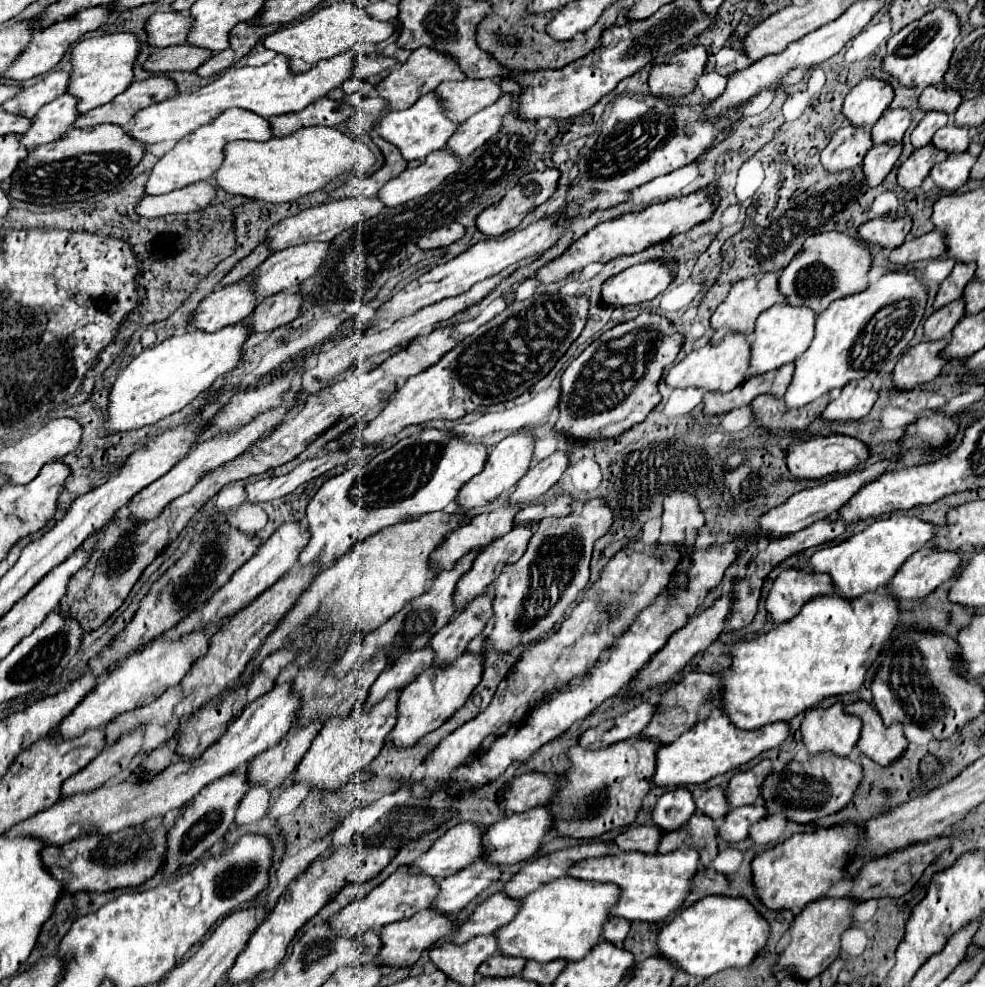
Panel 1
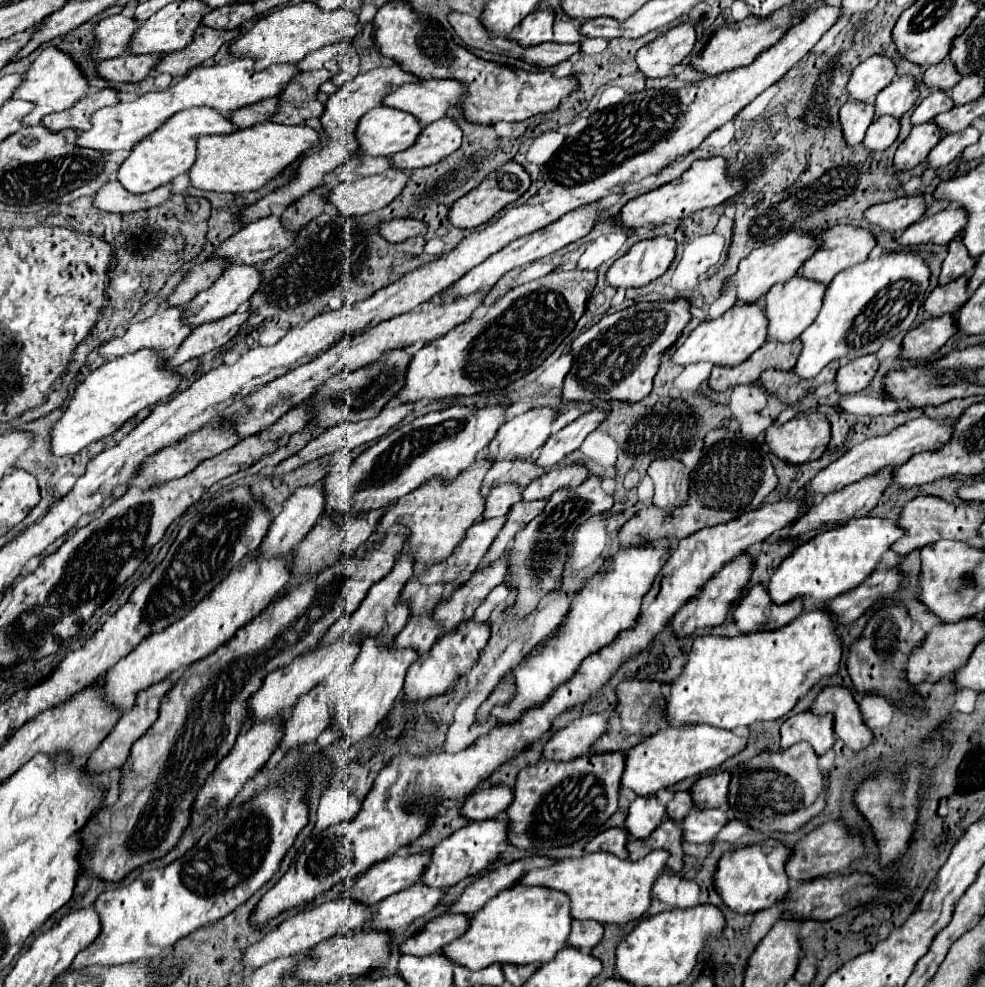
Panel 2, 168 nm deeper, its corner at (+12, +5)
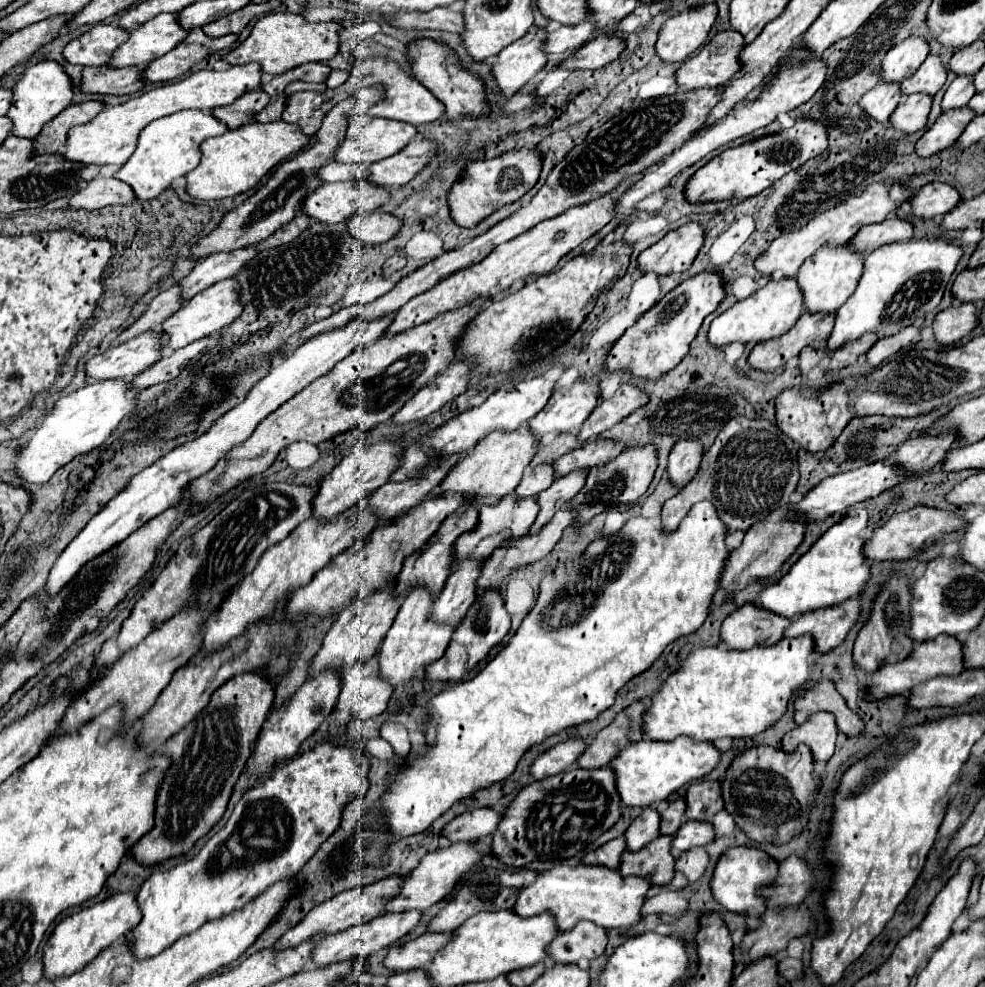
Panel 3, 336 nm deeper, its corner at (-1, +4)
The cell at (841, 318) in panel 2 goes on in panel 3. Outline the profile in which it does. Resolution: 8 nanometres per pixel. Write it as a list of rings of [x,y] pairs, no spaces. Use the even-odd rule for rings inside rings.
[[[908,239],[868,253],[856,291],[836,311],[826,353],[832,355],[846,343],[860,339],[864,333],[876,333],[878,339],[886,339],[912,323],[920,325],[922,319],[942,301],[944,289],[960,257],[962,249],[942,239]]]

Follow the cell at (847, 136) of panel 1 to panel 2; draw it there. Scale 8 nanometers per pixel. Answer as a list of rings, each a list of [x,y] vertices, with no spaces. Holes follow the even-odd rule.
[[[849,100],[849,102],[843,104],[839,116],[841,116],[841,126],[843,126],[845,142],[849,146],[855,146],[855,144],[863,142],[865,132],[867,132],[869,124],[875,118],[875,110],[873,110],[873,104]]]

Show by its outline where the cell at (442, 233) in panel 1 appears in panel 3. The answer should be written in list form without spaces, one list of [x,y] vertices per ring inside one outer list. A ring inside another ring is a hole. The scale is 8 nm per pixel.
[[[374,211],[370,215],[354,215],[348,221],[350,233],[362,243],[386,243],[398,235],[402,221],[386,211]]]

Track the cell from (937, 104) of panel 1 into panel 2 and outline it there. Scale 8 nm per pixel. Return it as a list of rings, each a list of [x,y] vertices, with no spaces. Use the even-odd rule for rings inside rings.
[[[943,58],[937,66],[929,66],[925,70],[923,82],[931,88],[941,88],[941,90],[951,90],[957,82],[961,80],[961,74],[953,66],[951,58]]]

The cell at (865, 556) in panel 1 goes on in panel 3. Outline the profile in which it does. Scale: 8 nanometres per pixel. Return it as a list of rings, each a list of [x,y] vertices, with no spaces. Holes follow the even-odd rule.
[[[852,507],[844,519],[830,527],[778,583],[760,593],[756,605],[792,619],[802,613],[816,611],[818,607],[832,607],[834,603],[844,603],[850,597],[858,597],[870,579],[870,559],[864,555],[864,539],[860,537],[866,527],[866,509]]]

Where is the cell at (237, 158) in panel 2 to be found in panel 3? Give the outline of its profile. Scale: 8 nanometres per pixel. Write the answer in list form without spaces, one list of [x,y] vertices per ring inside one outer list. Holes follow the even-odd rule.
[[[252,121],[244,127],[230,129],[220,137],[210,137],[202,143],[202,161],[200,165],[186,175],[186,189],[192,197],[210,201],[210,199],[224,199],[234,197],[238,193],[246,193],[254,189],[262,177],[288,159],[290,155],[296,155],[300,149],[310,145],[310,137],[302,133],[298,125],[290,125],[286,121],[274,121],[274,123],[258,123]]]

